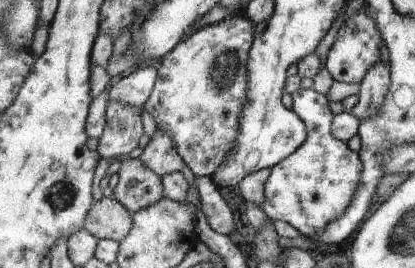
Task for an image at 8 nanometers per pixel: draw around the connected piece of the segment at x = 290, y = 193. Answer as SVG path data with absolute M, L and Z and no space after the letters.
M311 88L297 90L291 95L292 109L305 121L308 136L306 142L294 154L272 168L272 174L265 186L267 197L262 204L262 209L268 217L275 221L294 225L308 239L320 239L323 235L322 230L339 221L349 210L355 194L359 191L363 162L359 151L350 150L345 141L334 136L335 115L332 114L328 96Z

